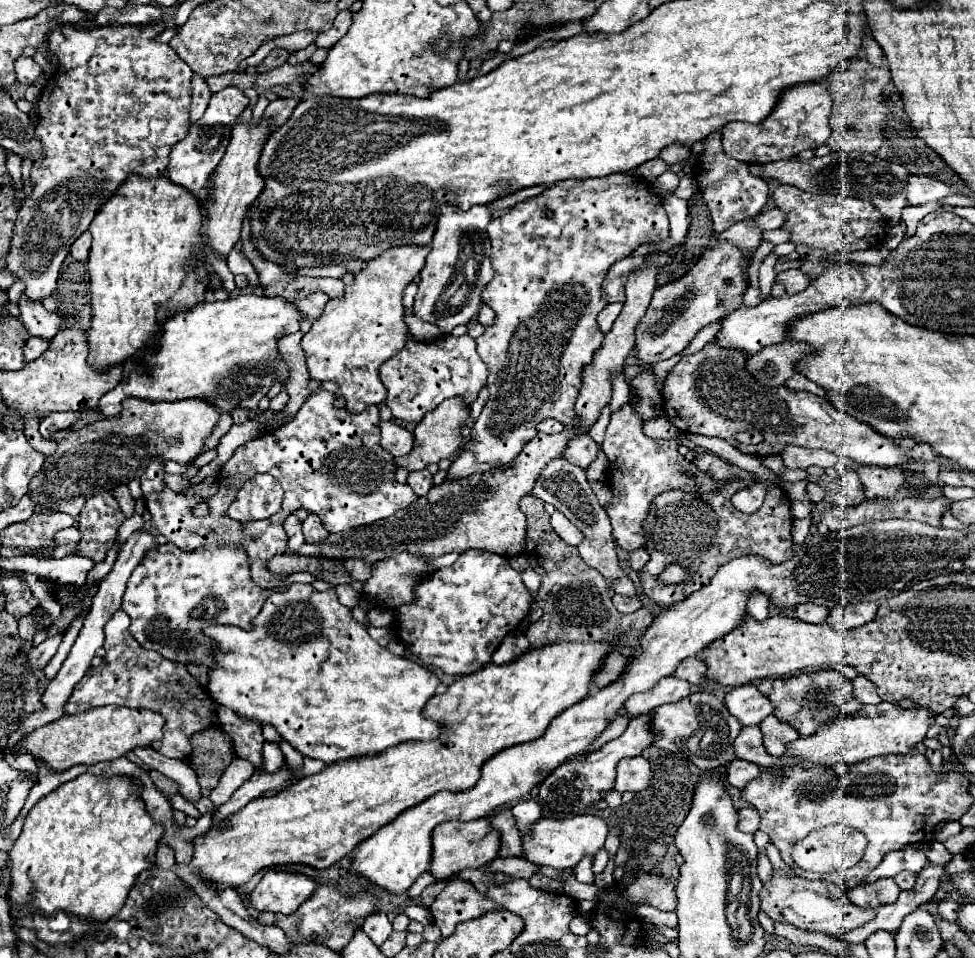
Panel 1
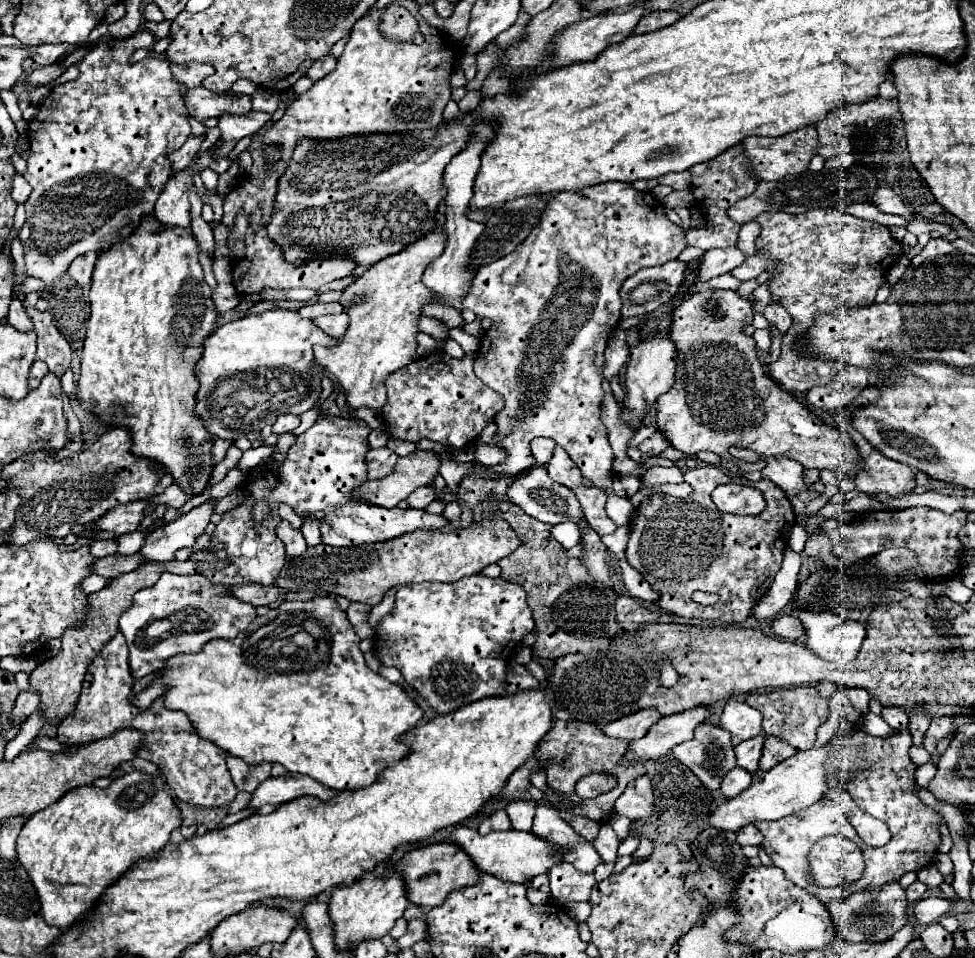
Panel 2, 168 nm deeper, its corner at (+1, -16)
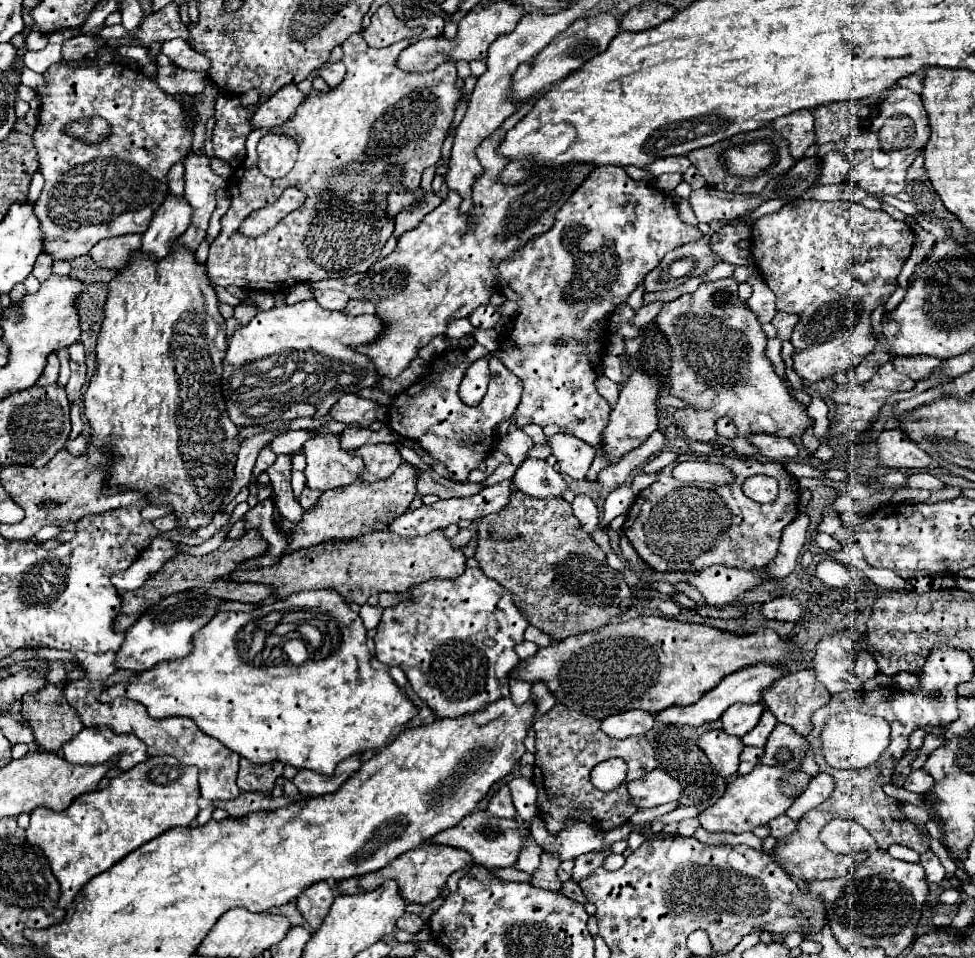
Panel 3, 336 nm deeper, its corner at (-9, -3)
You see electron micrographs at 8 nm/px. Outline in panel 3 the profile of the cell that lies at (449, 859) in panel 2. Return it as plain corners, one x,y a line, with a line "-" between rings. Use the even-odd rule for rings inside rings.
426,841
424,845
396,857
392,863
388,863
386,867
374,871
374,873
366,873
360,877
352,877
352,879
344,879
338,883
342,893
362,893
362,891
370,891
380,887
386,879
396,879
400,883
400,895
410,901
410,903
430,903
434,901
442,887
446,885
446,879
460,869
468,869
472,865
472,855
468,855
468,851
464,849
456,849
456,847
448,847
448,845
438,845
434,841

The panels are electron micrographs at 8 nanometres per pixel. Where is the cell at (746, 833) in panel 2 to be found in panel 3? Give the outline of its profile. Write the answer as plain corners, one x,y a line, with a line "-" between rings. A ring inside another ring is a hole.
780,815
780,817
772,819
772,821
768,821
766,827
770,829
770,835
772,835
772,837
780,839
780,837
786,837
788,833
792,833
792,831
796,829
796,821
792,821
792,819
786,817
786,815

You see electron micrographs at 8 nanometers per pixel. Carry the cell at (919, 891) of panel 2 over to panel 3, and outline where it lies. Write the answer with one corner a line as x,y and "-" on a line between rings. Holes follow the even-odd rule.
926,851
920,855
920,865
926,869
928,883
940,883
946,877
946,871
944,871
940,859
932,851

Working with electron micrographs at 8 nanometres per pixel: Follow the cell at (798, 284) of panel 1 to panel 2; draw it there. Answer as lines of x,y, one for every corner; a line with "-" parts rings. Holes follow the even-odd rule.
774,302
766,306
764,318
766,318
772,326
776,326
776,328
780,330
780,334
786,334
788,328
790,328
790,324
792,324
792,318
790,318
790,314
786,312
786,308
782,308
780,304
774,304

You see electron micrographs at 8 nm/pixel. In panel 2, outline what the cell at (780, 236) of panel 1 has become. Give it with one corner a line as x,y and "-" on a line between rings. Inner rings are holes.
756,252
754,256
746,258
744,264
740,268
734,268
730,274
740,280
740,282
746,282
746,280
752,280
756,278
760,272
766,270
766,252

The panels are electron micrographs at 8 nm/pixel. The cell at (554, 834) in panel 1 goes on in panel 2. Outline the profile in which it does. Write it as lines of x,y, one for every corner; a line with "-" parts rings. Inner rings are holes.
460,826
460,828
454,828
448,842
460,846
472,858
472,862
480,872
492,874
504,882
524,884
526,880
532,880
534,876
548,872
554,864
560,862
558,856
548,854
548,844
538,836
532,836
532,832
508,830
508,832
490,832
482,836
472,826

